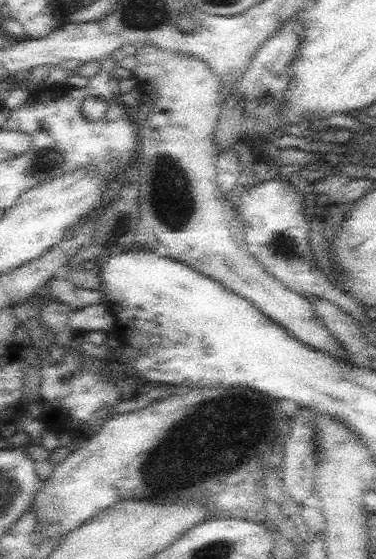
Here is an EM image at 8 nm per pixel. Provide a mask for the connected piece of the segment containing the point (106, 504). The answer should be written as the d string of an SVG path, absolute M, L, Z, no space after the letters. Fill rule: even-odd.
M242 387L222 389L184 389L182 395L156 399L148 407L132 413L112 415L94 437L86 437L82 447L72 451L62 463L56 465L50 479L40 483L34 503L40 537L54 537L62 541L76 527L96 517L96 513L110 509L110 505L126 499L150 499L160 505L176 501L204 501L212 511L212 519L248 519L264 523L266 519L266 493L262 483L262 463L268 459L276 437L280 435L282 419L272 417L280 401L266 401L262 393Z

